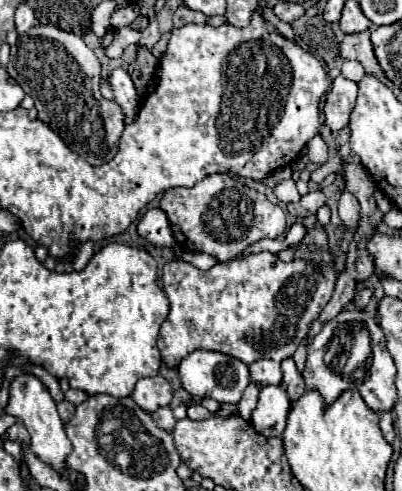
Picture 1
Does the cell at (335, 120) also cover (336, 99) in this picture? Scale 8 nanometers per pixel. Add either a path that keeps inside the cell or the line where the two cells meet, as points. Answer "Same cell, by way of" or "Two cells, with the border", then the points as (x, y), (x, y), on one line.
Same cell, by way of (336, 110)

